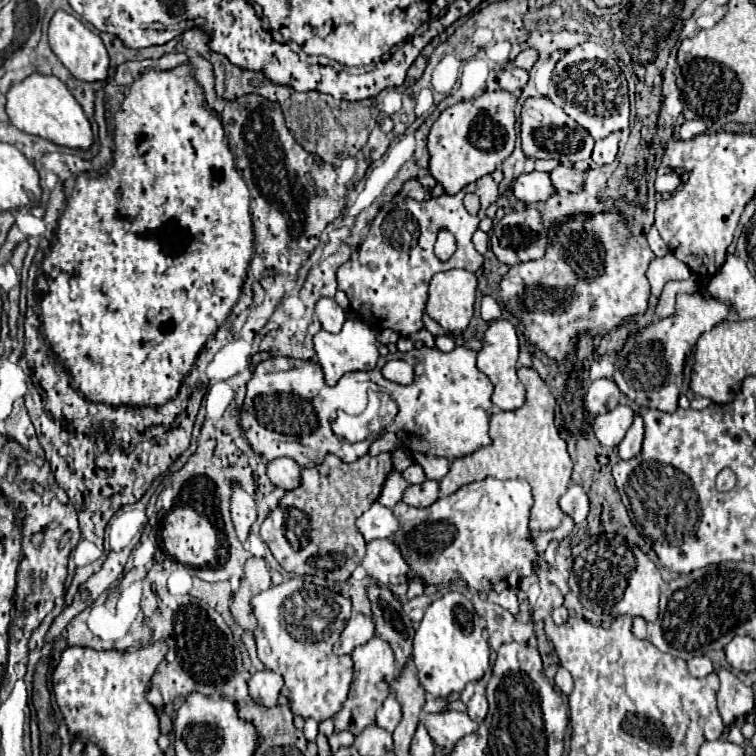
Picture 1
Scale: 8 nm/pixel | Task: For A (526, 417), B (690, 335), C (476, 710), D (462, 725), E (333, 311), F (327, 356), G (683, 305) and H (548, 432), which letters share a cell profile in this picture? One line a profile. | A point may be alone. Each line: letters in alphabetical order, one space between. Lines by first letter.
A H
B G
C
D
E
F

